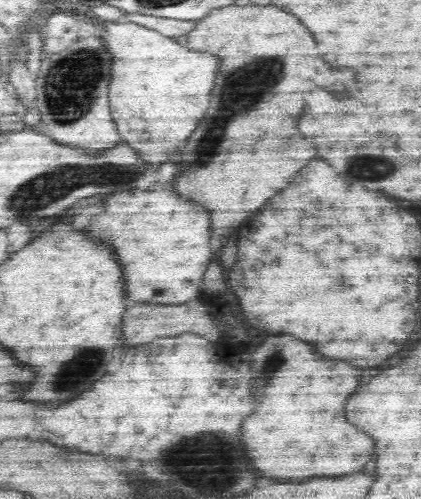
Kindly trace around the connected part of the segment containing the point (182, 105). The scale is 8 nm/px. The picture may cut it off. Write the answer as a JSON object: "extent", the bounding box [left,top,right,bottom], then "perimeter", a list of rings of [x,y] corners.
{"extent":[96,19,218,170],"perimeter":[[[124,19],[104,20],[96,38],[102,42],[102,49],[110,53],[112,61],[108,105],[122,143],[132,147],[136,155],[152,167],[148,170],[160,170],[162,163],[172,161],[174,149],[188,139],[198,119],[202,119],[218,59],[188,51],[156,31]]]}

